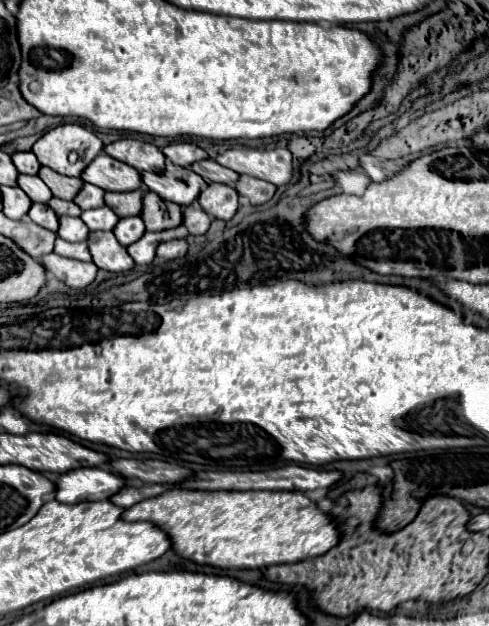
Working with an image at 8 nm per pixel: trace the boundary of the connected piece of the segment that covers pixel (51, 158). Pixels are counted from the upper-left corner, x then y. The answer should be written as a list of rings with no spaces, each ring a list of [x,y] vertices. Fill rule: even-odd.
[[[62,124],[48,130],[36,140],[32,152],[42,166],[64,176],[80,176],[84,168],[102,152],[102,140],[78,124]],[[76,152],[78,160],[70,164],[68,154]]]

